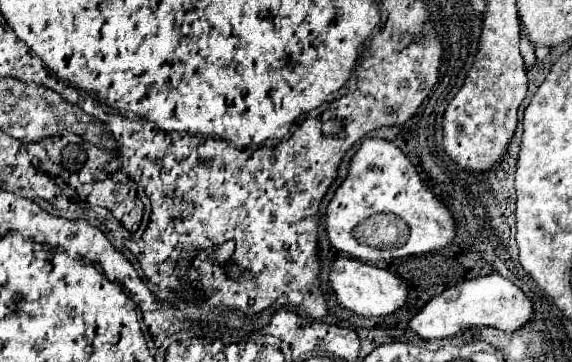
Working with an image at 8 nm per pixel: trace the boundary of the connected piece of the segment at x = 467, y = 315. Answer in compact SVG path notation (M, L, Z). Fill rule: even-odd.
M498 273L488 277L476 277L464 283L458 283L444 293L436 295L432 301L424 305L420 313L416 313L408 327L418 333L422 339L446 339L456 337L472 327L494 327L506 333L514 333L522 329L532 319L532 301L508 279Z

